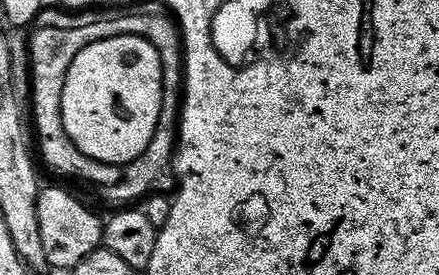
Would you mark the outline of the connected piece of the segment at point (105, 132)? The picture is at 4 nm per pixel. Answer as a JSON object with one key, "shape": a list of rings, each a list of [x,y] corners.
{"shape":[[[117,35],[95,40],[74,56],[67,69],[63,128],[79,152],[121,168],[147,148],[159,120],[161,97],[160,54],[147,39]]]}

